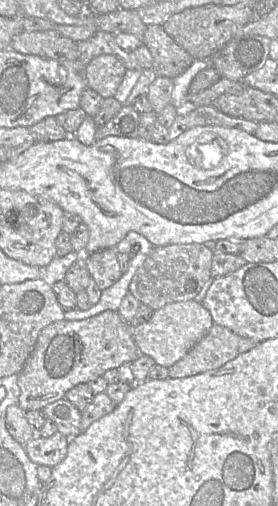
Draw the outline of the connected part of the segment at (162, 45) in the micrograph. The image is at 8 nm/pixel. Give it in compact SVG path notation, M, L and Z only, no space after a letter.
M161 25L146 26L142 41L143 44L149 49L153 57L151 71L143 72L151 72L152 76L161 76L173 79L188 69L195 60L193 56L191 56L165 32L163 26Z

